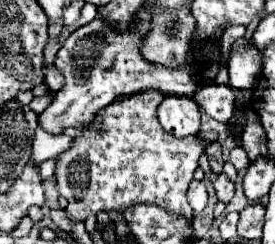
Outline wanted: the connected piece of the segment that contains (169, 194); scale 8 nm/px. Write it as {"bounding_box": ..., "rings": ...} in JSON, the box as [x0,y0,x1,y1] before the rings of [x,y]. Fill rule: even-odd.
{"bounding_box":[54,89,204,221],"rings":[[[148,89],[110,103],[98,111],[90,125],[82,127],[82,139],[76,139],[72,149],[58,155],[54,173],[58,193],[68,199],[66,211],[74,219],[86,221],[88,215],[96,215],[102,209],[124,211],[134,203],[154,203],[192,219],[186,191],[204,145],[198,137],[178,139],[158,125],[156,111],[162,97],[164,93]]]}

